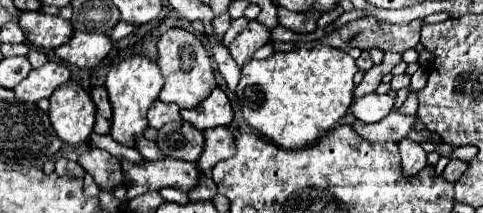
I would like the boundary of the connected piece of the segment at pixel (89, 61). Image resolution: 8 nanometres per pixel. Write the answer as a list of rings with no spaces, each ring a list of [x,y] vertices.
[[[74,32],[70,42],[54,48],[54,54],[74,66],[92,68],[96,66],[112,48],[112,42],[106,34],[96,32]]]

